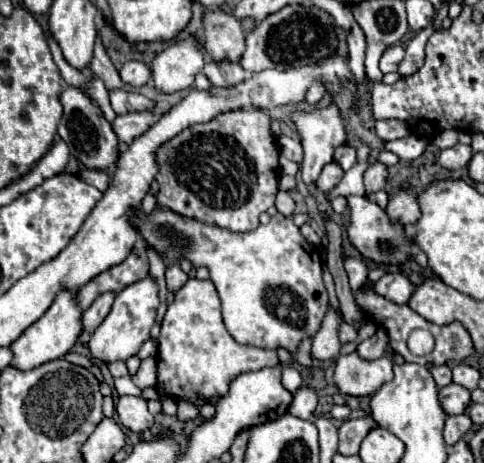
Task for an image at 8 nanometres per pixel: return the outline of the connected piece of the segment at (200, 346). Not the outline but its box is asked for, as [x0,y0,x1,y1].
[158,280,278,408]

